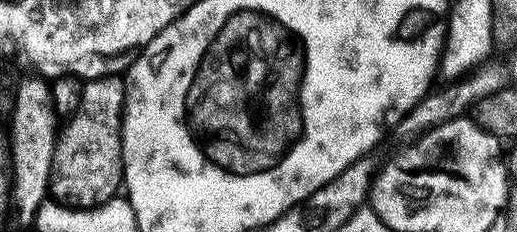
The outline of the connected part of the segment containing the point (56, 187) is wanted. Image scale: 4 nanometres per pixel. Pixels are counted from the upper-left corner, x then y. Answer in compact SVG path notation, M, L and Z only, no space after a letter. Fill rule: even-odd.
M120 76L97 77L82 84L78 109L64 122L56 136L48 192L58 205L93 209L118 196L123 185L121 118L124 111L125 82Z

